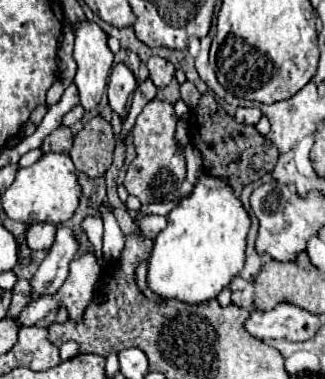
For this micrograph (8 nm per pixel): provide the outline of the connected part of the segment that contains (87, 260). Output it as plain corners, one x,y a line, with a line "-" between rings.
92,250
74,258
70,262
70,274
62,284
62,288
54,296
40,296
38,300
34,300
32,306
42,306
42,308
32,308
34,310
32,312
26,306
16,322
20,326
32,326
44,318
45,314
49,314
52,308
58,308
58,306
68,308
70,320
80,320
88,300
94,294
94,284
100,278
100,270
102,266

